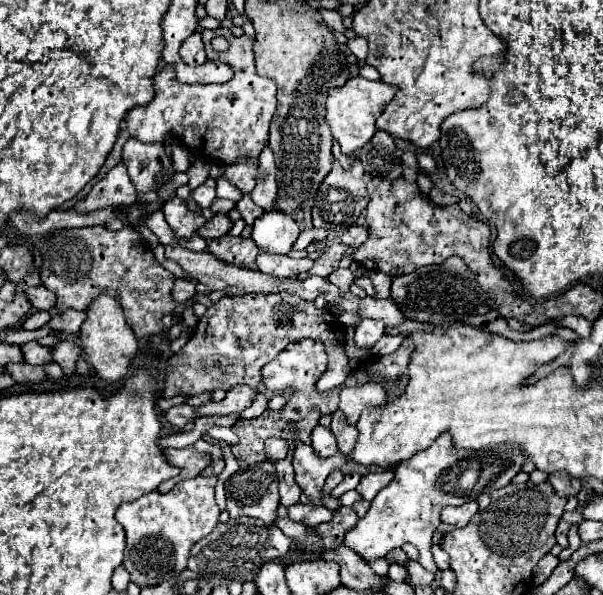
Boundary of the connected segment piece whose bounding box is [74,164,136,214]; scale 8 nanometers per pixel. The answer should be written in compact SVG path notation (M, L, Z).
M118 164L112 168L106 178L102 178L86 198L82 198L74 210L88 214L102 208L130 208L136 202L136 190L126 174L126 166Z

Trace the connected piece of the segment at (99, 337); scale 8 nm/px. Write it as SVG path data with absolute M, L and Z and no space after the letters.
M102 294L92 304L94 306L90 306L90 310L86 312L88 320L84 322L84 326L80 330L80 340L82 340L84 352L86 352L88 360L92 362L96 374L104 382L114 384L126 376L134 356L138 354L138 340L136 340L134 332L126 326L126 320L122 316L122 308L120 308L118 300Z

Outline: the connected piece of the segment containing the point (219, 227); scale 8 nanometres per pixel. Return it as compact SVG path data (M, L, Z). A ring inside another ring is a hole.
M214 214L212 220L208 220L200 230L198 230L198 236L206 238L206 240L214 240L214 238L220 238L224 234L228 234L228 230L232 228L232 222L226 214Z

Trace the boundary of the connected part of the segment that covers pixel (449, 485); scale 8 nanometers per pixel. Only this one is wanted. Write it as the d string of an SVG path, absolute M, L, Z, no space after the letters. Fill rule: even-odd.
M440 434L430 448L416 452L408 460L400 462L394 470L394 480L378 492L364 518L354 524L354 530L346 532L344 546L350 546L364 562L386 558L388 552L410 542L420 552L420 564L438 572L430 546L432 534L440 524L440 512L444 506L462 506L468 500L476 500L482 492L504 488L522 470L526 454L514 450L514 446L494 446L490 450L458 450L450 434Z

